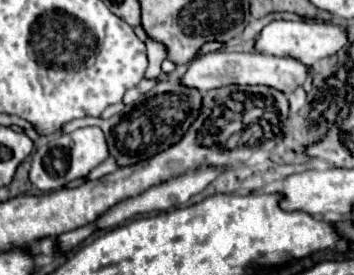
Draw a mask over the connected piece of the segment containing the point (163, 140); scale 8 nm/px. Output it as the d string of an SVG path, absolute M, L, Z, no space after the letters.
M162 79L152 91L142 95L132 105L126 105L122 113L118 113L110 119L84 117L84 119L68 123L66 127L62 127L62 131L70 133L82 125L98 125L106 135L110 155L114 155L118 159L118 165L130 165L130 163L146 159L146 157L174 145L184 135L184 131L188 129L192 119L198 115L200 99L202 97L196 89L182 87L178 83L178 79Z

